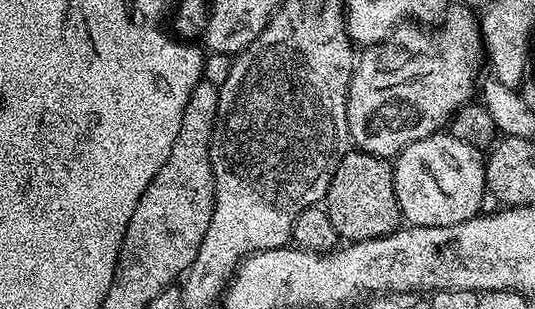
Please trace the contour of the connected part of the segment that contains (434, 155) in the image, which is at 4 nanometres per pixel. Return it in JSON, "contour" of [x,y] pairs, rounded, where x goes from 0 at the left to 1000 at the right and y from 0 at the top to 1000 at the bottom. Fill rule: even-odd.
{"contour":[[[836,424],[764,463],[735,521],[751,712],[763,731],[819,728],[822,718],[850,728],[890,699],[893,676],[888,673],[907,638],[905,531],[905,511],[882,469],[862,463],[862,450]],[[821,673],[828,673],[822,689]]]}

